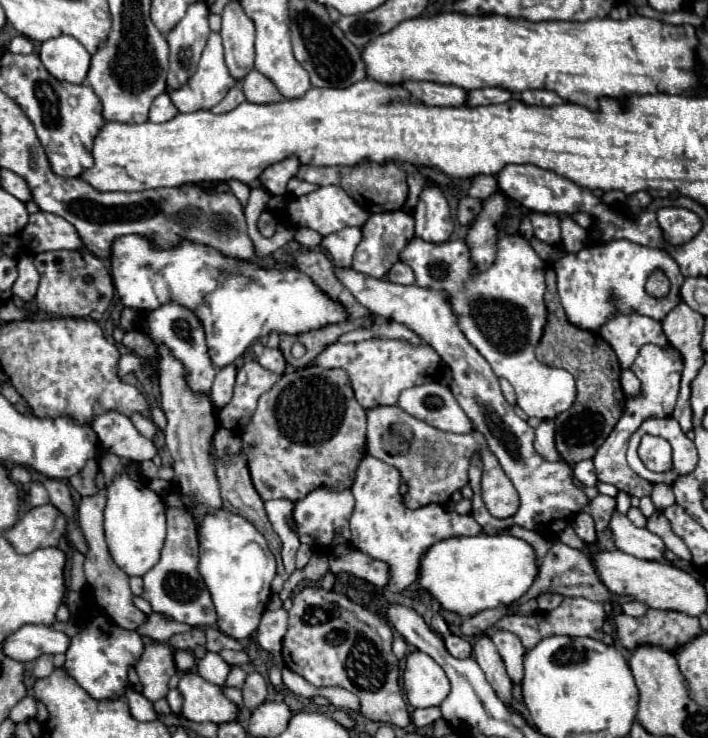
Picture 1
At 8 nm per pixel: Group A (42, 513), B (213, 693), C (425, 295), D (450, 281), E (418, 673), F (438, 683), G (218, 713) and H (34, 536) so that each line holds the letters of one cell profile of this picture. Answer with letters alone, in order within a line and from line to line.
A H
B G
C
D
E F

